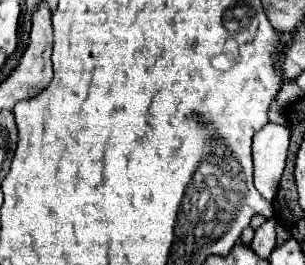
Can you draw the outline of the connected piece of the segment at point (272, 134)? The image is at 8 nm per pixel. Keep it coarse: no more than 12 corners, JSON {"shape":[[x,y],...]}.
{"shape":[[267,122],[253,138],[255,188],[273,200],[289,130]]}

